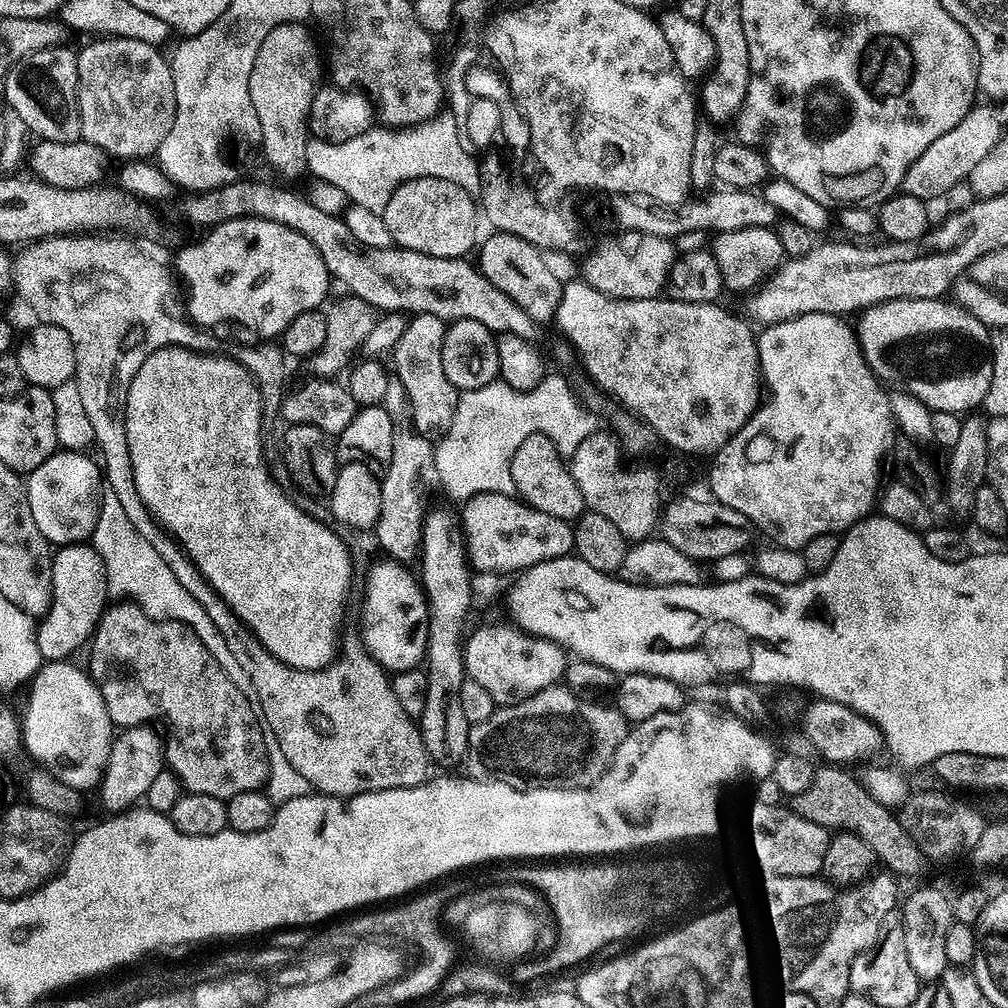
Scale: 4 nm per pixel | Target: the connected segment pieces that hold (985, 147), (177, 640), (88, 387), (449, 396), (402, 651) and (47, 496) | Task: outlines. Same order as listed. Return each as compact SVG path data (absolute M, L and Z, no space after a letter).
M984 103L986 104L973 107L972 111L966 114L966 118L962 118L958 126L954 126L954 130L946 130L942 138L930 142L929 148L922 153L922 158L918 158L912 163L910 170L906 170L900 183L903 195L927 201L946 194L950 187L965 183L969 179L974 166L994 150L995 144L1006 132L1003 114L998 109L991 108L991 103Z
M116 602L113 608L111 606L104 608L103 615L97 621L90 637L91 646L92 653L88 656L86 671L100 688L102 702L106 702L106 710L108 711L108 716L112 719L113 725L140 726L145 722L156 722L152 721L156 719L168 720L168 736L166 732L166 739L162 744L164 759L167 767L180 779L181 785L187 791L197 792L198 794L210 794L210 798L218 798L227 802L230 798L234 798L234 794L259 792L267 785L268 753L270 748L269 745L264 745L266 732L262 727L261 721L258 719L257 709L254 707L253 701L249 697L244 696L242 690L238 690L238 686L234 686L234 682L230 682L226 670L222 670L222 666L218 666L218 662L214 662L210 650L206 650L206 646L202 646L198 634L194 634L194 630L190 630L190 626L186 626L177 620L152 620L136 604L131 602Z
M73 234L70 236L45 236L43 240L33 240L31 244L21 247L20 253L15 253L14 267L16 273L14 274L14 282L16 283L14 292L18 297L28 303L28 308L37 317L37 321L45 324L53 324L60 327L62 330L70 332L70 341L73 343L74 354L76 355L76 371L74 381L77 386L78 395L82 400L83 409L86 416L89 418L90 425L93 426L93 434L95 436L95 443L106 446L106 460L108 462L108 472L106 468L106 480L112 483L112 490L116 494L115 499L123 507L129 507L130 502L136 500L136 487L134 486L134 478L132 477L132 463L130 462L130 450L126 446L126 434L124 433L124 399L125 399L125 385L127 379L132 376L133 367L137 362L141 361L143 356L150 353L153 348L157 346L170 346L177 344L182 338L190 338L196 340L202 335L201 329L191 322L179 320L174 313L168 312L168 308L164 305L164 299L168 296L168 272L156 260L151 260L144 252L136 252L136 248L131 244L131 239L125 238L120 234Z
M415 313L390 352L392 364L396 367L395 379L402 382L410 398L412 426L429 438L439 438L446 430L450 430L450 422L454 422L454 410L460 401L460 392L450 382L450 378L446 378L446 370L442 370L445 327L446 322L434 314Z
M391 558L381 559L381 564L376 564L368 572L368 581L364 584L364 617L360 620L360 632L359 635L362 637L362 643L364 651L372 656L373 659L380 664L380 667L387 670L389 673L395 674L397 672L405 672L411 668L417 667L425 659L426 649L428 646L428 602L424 594L423 587L415 575L412 576L407 572L403 563L397 562Z
M58 450L50 458L46 458L46 462L42 462L42 466L35 468L33 472L27 473L26 487L28 490L28 505L30 506L30 514L34 514L34 522L38 522L38 530L42 530L42 534L48 539L49 545L63 546L69 544L78 544L81 542L88 542L92 539L92 531L96 525L96 519L100 513L102 505L102 498L100 498L100 480L102 484L102 472L96 469L96 464L90 457L86 456L83 451L65 451Z

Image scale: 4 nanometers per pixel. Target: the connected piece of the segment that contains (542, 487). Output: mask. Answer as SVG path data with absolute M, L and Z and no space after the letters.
M535 432L522 438L522 446L514 450L508 469L515 495L531 508L542 510L542 514L554 514L554 518L574 522L586 510L582 490L578 490L578 482L574 482L571 467L546 434Z

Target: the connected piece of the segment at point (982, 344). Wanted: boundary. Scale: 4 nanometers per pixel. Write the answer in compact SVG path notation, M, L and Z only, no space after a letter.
M889 298L887 300L883 300L881 304L875 304L872 308L863 309L863 311L859 313L858 319L860 319L860 328L858 324L858 339L860 342L860 348L864 352L866 362L881 381L889 382L888 380L896 380L900 376L901 382L904 383L901 385L903 385L907 392L914 394L932 412L954 412L957 414L968 414L973 410L976 410L976 407L979 409L981 405L983 405L991 382L993 353L992 337L990 335L988 325L978 322L978 318L974 318L972 315L970 315L965 308L960 307L960 305L955 302L949 302L944 298L937 298L934 300Z

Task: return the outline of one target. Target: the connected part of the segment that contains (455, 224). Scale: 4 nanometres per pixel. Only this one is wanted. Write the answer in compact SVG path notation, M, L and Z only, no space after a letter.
M423 176L402 182L398 190L390 194L390 202L386 202L382 215L386 230L390 230L393 245L398 248L414 250L418 254L430 254L434 258L458 260L467 257L467 252L472 247L473 251L478 244L477 201L473 193L446 178Z

